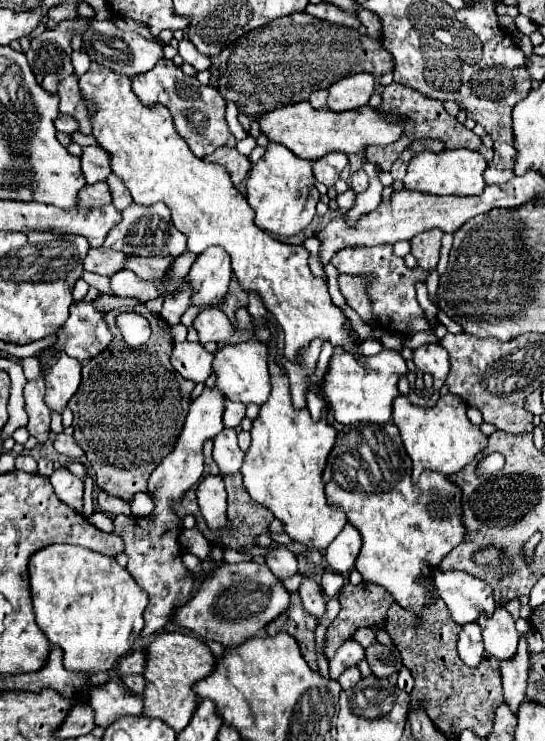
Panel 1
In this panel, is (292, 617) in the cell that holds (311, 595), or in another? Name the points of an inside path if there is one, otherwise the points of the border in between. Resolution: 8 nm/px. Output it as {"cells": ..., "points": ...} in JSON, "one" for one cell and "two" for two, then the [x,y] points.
{"cells":"two","points":[[298,592],[299,596],[301,597],[303,606],[307,609],[307,612],[314,614],[318,619],[320,619]]}

